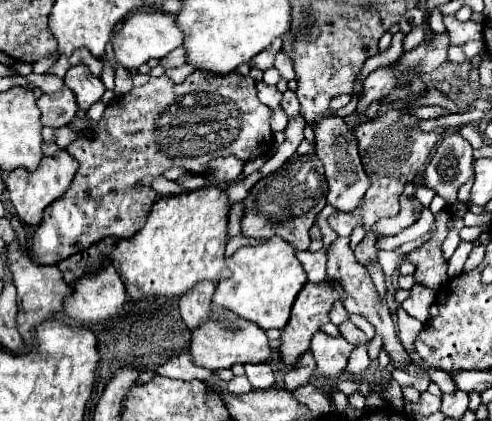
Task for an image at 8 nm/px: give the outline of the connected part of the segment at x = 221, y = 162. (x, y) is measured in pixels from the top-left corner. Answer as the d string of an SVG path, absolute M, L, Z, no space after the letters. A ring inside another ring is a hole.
M226 156L226 158L216 158L216 160L212 160L208 168L210 168L210 172L206 174L206 178L212 176L212 178L216 178L218 184L226 184L226 182L236 180L236 178L242 174L244 162L242 162L240 158Z

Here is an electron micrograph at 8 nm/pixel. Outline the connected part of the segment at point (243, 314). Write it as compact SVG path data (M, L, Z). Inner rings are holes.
M272 238L264 244L244 246L236 250L236 254L226 258L226 266L230 268L232 276L216 286L212 304L226 308L240 318L256 322L262 330L282 330L290 318L290 308L296 294L306 282L306 272L294 252L296 250L282 238Z

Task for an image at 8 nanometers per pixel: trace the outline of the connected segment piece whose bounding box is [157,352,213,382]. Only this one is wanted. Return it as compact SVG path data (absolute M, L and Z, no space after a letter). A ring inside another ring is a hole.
M188 352L168 360L166 364L163 364L158 368L157 374L163 377L168 377L175 380L192 381L194 378L202 380L202 382L209 382L213 378L211 370L206 368L194 366L192 362L192 356Z

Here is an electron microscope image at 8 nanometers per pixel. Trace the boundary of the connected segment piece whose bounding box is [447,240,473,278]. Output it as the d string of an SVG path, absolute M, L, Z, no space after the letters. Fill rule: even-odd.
M461 240L455 253L448 260L447 274L450 278L453 278L454 276L460 276L460 274L463 273L464 264L472 249L473 244L471 242L465 242Z

